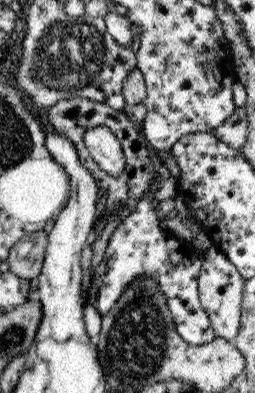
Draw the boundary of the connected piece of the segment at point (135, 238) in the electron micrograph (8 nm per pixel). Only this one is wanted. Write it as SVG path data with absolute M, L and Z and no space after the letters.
M157 171L150 176L150 183L144 195L109 238L100 267L93 270L93 280L87 292L87 299L101 315L107 312L119 298L123 289L139 275L153 275L167 297L167 307L173 315L179 335L189 344L201 346L212 343L217 338L211 326L209 315L200 303L198 278L202 272L204 253L195 245L185 242L177 235L160 231L160 220L155 210L153 194L161 188L163 178Z

